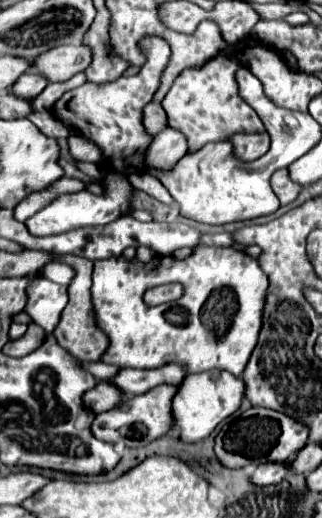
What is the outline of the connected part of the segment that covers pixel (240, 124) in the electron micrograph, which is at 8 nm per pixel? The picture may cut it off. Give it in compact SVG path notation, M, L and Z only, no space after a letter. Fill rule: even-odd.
M216 57L202 67L186 67L174 79L170 91L162 99L162 109L166 111L166 125L180 131L188 141L188 151L198 151L206 143L226 141L234 133L262 133L264 123L257 113L238 97L238 87L234 81L236 69L241 67L233 57Z

